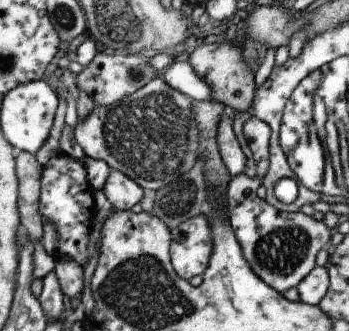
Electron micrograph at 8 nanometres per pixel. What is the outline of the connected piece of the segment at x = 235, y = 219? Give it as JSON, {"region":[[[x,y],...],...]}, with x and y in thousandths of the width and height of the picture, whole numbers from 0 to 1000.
{"region":[[[699,517],[656,541],[648,565],[653,662],[665,695],[688,734],[693,767],[765,861],[802,888],[851,858],[905,804],[903,773],[946,737],[954,698],[903,653],[857,637],[799,637],[762,601],[736,592],[751,553],[742,532],[711,532]]]}

